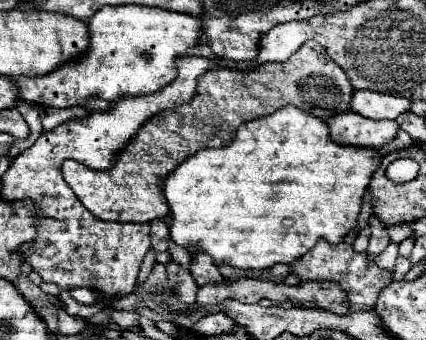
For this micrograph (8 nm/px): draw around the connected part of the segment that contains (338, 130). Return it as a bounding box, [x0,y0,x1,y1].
[328,111,396,147]

